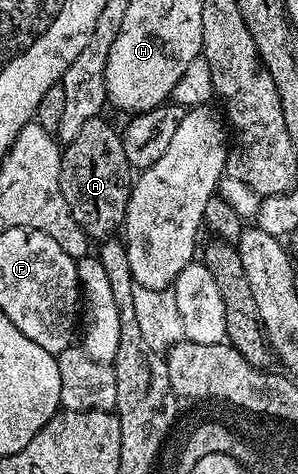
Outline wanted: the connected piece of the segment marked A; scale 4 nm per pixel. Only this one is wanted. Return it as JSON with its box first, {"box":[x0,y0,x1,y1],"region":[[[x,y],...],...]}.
{"box":[60,116,134,239],"region":[[[103,116],[86,119],[78,135],[63,146],[60,155],[62,195],[74,215],[74,223],[90,239],[108,239],[124,224],[126,207],[132,194],[134,170],[128,164],[118,129]]]}

